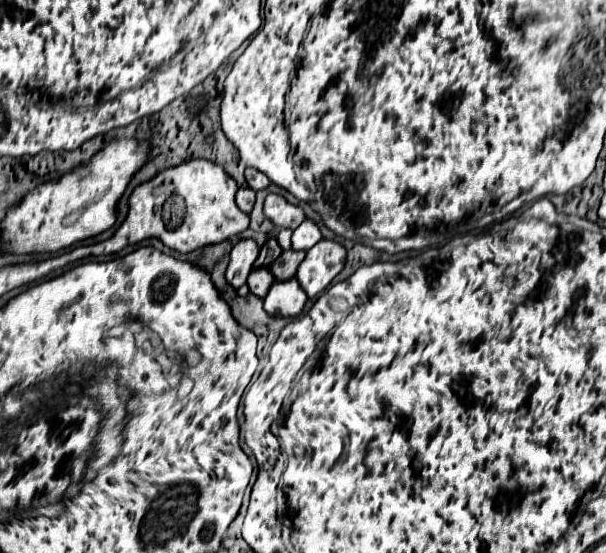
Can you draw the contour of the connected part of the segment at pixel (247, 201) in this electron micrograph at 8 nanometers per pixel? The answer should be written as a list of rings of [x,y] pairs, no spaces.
[[[240,188],[238,194],[236,194],[236,204],[242,212],[250,214],[252,212],[252,206],[254,206],[254,190],[250,188]]]

